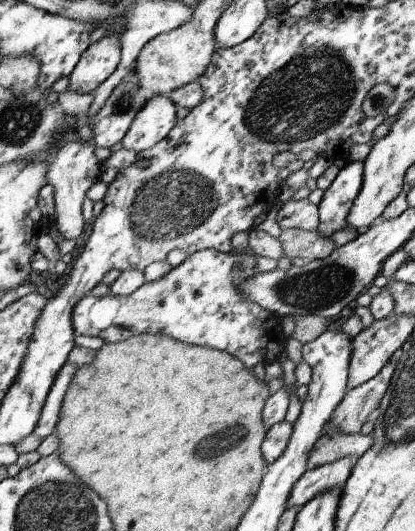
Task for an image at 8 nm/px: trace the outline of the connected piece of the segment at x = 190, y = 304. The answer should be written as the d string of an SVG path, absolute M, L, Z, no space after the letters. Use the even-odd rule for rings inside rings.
M210 248L198 250L160 279L145 281L134 293L126 297L110 293L101 297L88 294L72 310L75 335L101 337L106 344L111 344L135 335L162 333L185 344L228 352L236 359L242 360L249 370L254 369L258 363L266 365L278 361L287 345L287 340L282 333L282 318L248 299L243 291L239 290L239 286L246 281L246 278L251 278L259 272L257 259L258 257L250 251L224 253ZM240 263L244 264L244 269L236 268L236 264L240 265Z

